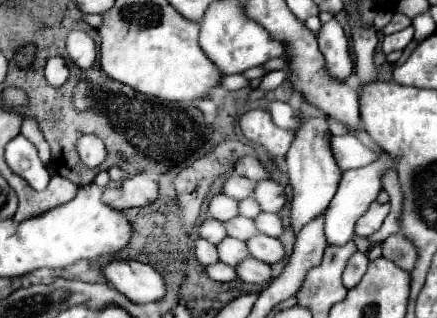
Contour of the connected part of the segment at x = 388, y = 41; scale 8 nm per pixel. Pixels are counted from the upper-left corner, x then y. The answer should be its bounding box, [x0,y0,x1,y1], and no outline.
[383,25,413,53]

